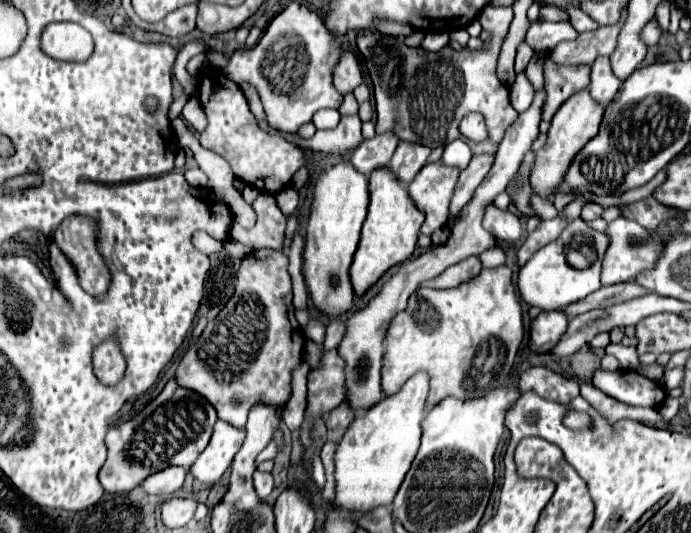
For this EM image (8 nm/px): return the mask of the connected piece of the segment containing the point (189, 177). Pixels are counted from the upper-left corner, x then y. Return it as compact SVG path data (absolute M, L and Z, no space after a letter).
M189 169L184 173L187 182L194 188L203 188L207 184L207 178L200 169Z

